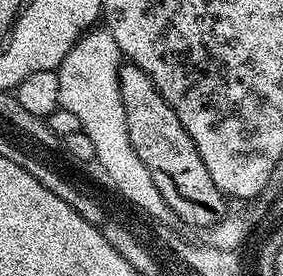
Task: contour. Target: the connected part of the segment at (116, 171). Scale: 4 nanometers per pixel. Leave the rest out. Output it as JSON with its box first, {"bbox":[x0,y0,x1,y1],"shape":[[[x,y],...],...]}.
{"bbox":[57,28,173,224],"shape":[[[106,28],[88,30],[77,39],[73,48],[69,48],[65,60],[61,60],[57,68],[61,80],[59,105],[77,116],[80,130],[89,136],[93,144],[98,169],[112,182],[117,192],[149,216],[167,224],[173,218],[169,204],[165,204],[161,192],[157,192],[157,184],[153,184],[153,176],[149,176],[149,168],[141,164],[141,156],[137,156],[137,152],[133,152],[133,144],[129,144],[129,124],[125,124],[125,104],[121,104],[119,87],[120,65],[117,40],[113,40],[111,33]]]}

